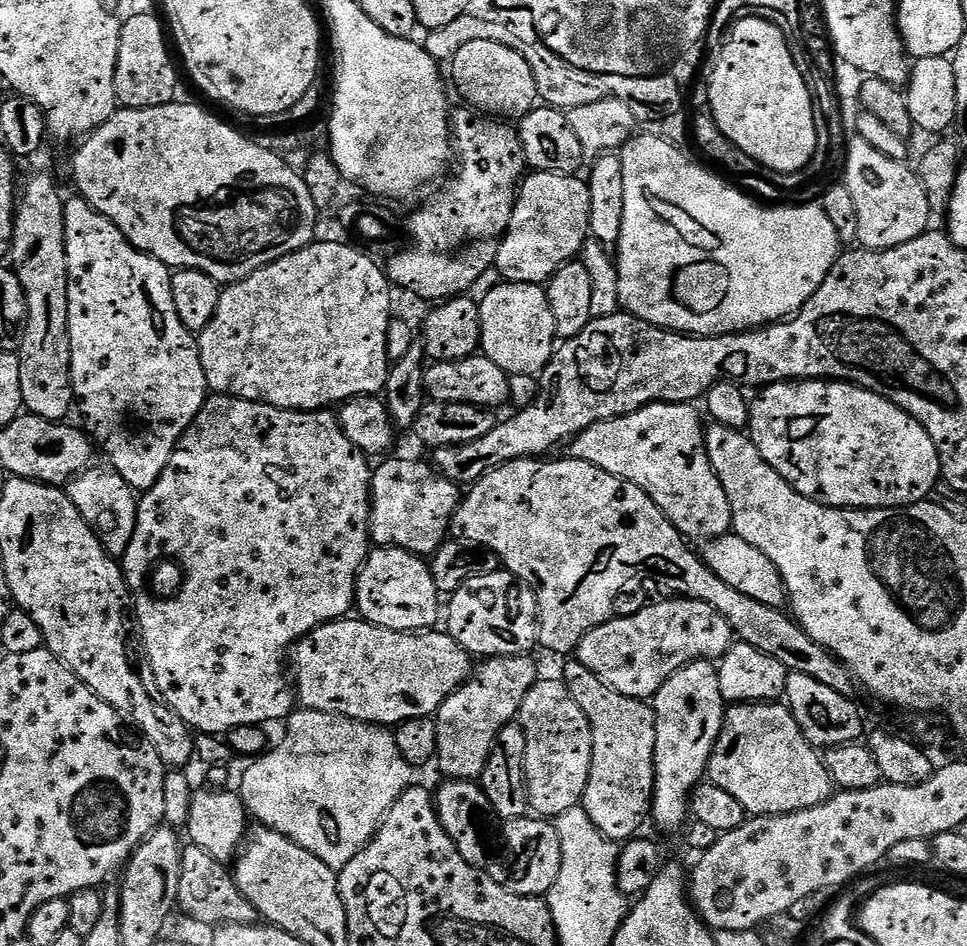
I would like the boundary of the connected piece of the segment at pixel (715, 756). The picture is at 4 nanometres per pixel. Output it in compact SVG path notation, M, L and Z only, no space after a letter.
M784 702L731 705L724 713L724 729L710 754L706 776L711 784L722 786L722 790L738 798L749 817L785 816L798 810L810 810L834 795L834 785L821 753L804 737Z

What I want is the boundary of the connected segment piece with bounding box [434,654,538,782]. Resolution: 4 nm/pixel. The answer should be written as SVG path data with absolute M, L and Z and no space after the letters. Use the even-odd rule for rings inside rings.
M531 655L493 656L473 671L468 683L458 688L437 710L434 717L438 730L435 763L448 780L479 781L500 731L520 715L522 698L537 682L536 664Z

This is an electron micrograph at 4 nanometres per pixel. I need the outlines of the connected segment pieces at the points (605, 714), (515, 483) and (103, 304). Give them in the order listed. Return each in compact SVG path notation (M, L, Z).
M572 658L568 662L562 673L564 685L570 690L570 698L578 702L582 714L586 714L594 738L590 778L586 782L582 806L586 814L590 814L590 822L594 822L603 836L617 842L627 842L643 829L640 827L644 819L649 819L652 811L652 791L656 789L656 710L649 701L618 694L618 690L606 686L606 682L602 682L594 670L582 666L580 660Z
M521 458L489 470L467 489L450 529L451 535L457 540L468 540L494 550L507 571L513 572L536 591L536 601L540 607L538 644L541 649L544 647L546 651L557 652L564 657L575 653L576 647L590 630L613 619L612 607L627 584L634 583L647 572L657 572L672 580L672 588L676 591L673 593L677 597L701 600L706 602L706 606L714 606L714 610L718 610L718 614L730 622L739 643L754 646L754 650L762 650L762 654L770 654L770 658L782 662L789 672L806 674L817 682L826 682L826 686L830 686L830 690L838 690L838 694L850 697L857 695L856 679L838 657L818 646L818 642L814 642L814 638L810 638L810 634L806 634L806 630L802 630L787 611L765 606L763 602L734 590L734 586L726 586L726 582L722 582L714 570L706 567L697 553L696 556L692 553L693 545L668 521L666 514L658 510L648 493L634 486L634 482L606 474L606 470L598 470L598 466L590 462L571 458L548 459L552 458Z
M83 198L69 199L64 206L64 249L68 263L68 333L70 334L70 350L72 351L72 395L78 404L78 412L84 415L83 427L102 451L108 455L107 463L113 472L117 472L137 493L143 494L162 478L162 470L170 462L172 452L183 438L184 432L196 420L197 414L204 409L204 402L210 395L206 382L206 370L202 370L200 345L197 337L178 318L178 310L174 310L174 294L172 293L172 272L158 258L138 250L101 212L95 212L87 200Z

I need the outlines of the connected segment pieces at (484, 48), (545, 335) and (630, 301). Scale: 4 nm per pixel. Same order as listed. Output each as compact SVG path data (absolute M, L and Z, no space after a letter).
M492 41L467 42L450 61L452 80L465 105L493 118L519 118L537 107L534 74L530 62L518 50Z
M539 284L497 285L479 301L480 348L503 372L536 376L543 372L558 347L554 310L550 310L547 291Z
M636 134L619 149L618 155L622 162L622 182L626 189L626 202L622 214L622 234L619 244L614 249L614 261L617 274L620 276L618 290L621 305L639 320L645 320L659 328L668 328L671 332L687 332L689 336L721 336L731 332L747 332L749 328L763 328L773 322L783 322L795 316L804 307L805 302L816 293L818 286L822 286L822 282L834 266L836 257L842 251L841 233L836 231L834 222L826 218L824 209L819 203L765 206L753 199L747 191L733 186L723 175L715 171L707 172L700 164L692 164L691 158L686 153L679 152L674 145L667 144L656 136Z

